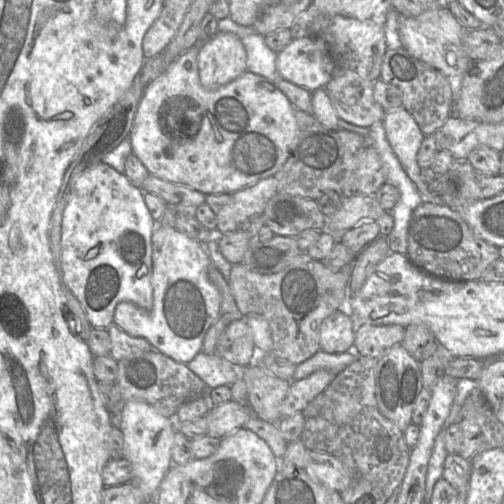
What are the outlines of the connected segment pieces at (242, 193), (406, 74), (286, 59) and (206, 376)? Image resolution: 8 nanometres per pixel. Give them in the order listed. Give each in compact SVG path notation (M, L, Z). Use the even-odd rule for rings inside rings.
M270 176L231 194L206 195L205 203L208 204L216 216L218 233L225 234L237 231L240 225L249 218L260 216L264 212L268 201L277 193L277 180Z
M404 48L387 49L380 72L380 80L400 91L403 107L412 115L425 136L433 135L453 114L451 86L446 76L411 56Z
M319 37L292 39L283 50L277 53L276 68L282 79L311 92L324 88L337 70L327 43Z
M198 353L186 364L210 388L231 385L239 377L240 368L235 367L219 354Z

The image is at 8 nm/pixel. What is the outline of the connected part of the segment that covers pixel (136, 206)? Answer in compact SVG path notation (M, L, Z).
M99 163L80 173L74 180L68 194L63 212L60 238L60 272L66 288L77 298L83 307L86 317L92 327L107 329L113 324L116 306L121 302L131 302L139 308L151 310L153 306L153 287L151 278L152 266L152 235L158 223L152 218L144 201L144 192L133 185L125 174L119 173L105 163Z

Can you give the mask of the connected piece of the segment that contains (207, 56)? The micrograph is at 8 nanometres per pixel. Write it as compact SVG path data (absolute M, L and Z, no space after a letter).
M217 32L201 42L198 55L199 76L203 87L216 90L247 71L247 53L239 36Z

